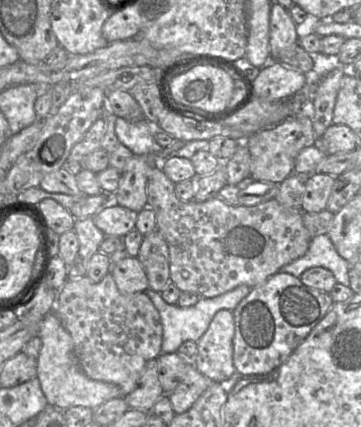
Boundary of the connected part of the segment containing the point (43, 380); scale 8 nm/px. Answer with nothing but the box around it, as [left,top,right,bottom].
[36,311,122,411]

